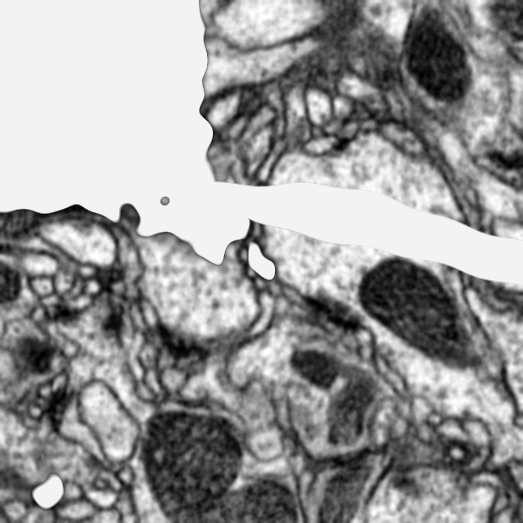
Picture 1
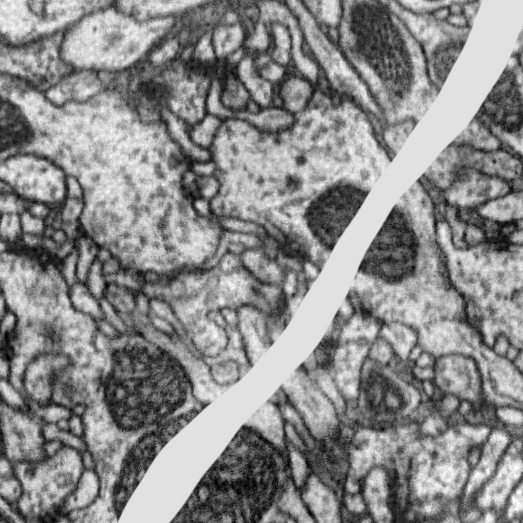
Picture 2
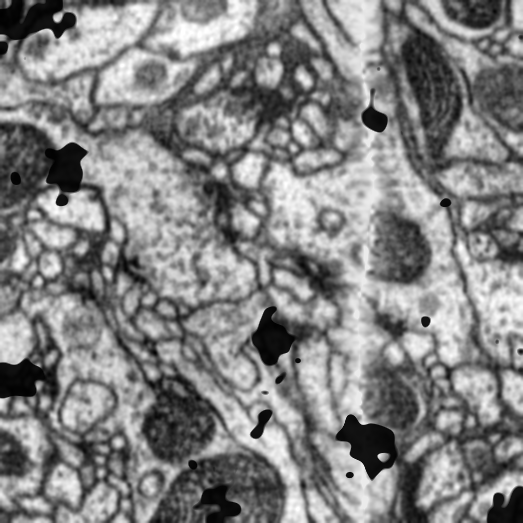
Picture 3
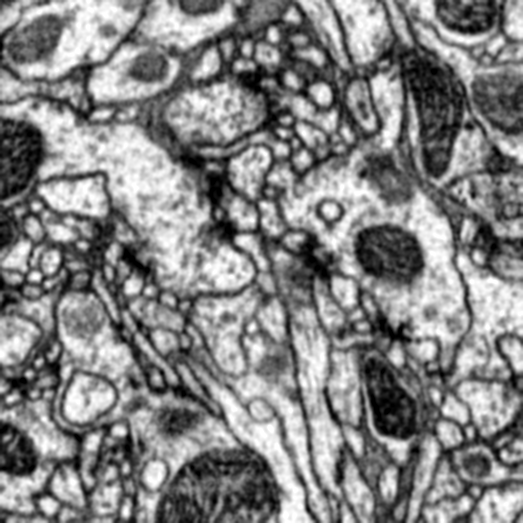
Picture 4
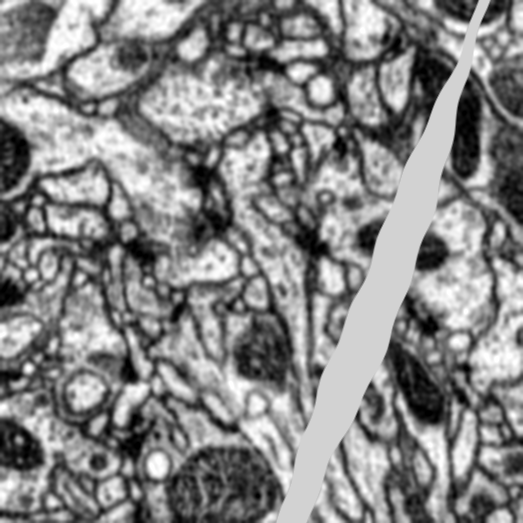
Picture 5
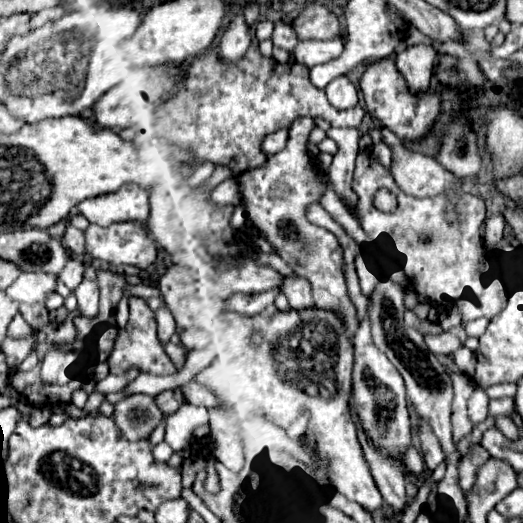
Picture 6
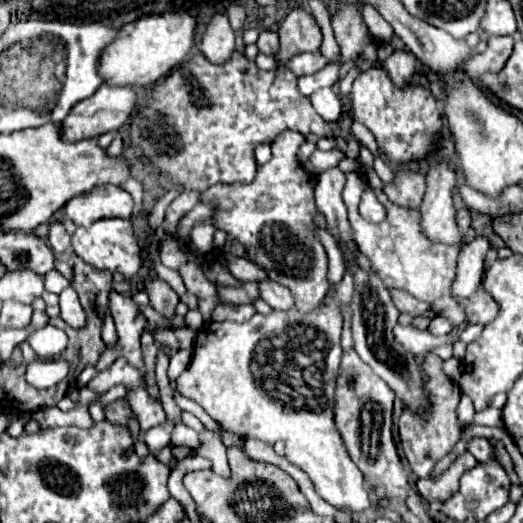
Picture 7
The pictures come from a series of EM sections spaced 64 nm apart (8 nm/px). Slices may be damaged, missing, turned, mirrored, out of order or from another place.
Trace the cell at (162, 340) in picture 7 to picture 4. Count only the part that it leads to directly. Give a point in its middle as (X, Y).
(167, 343)

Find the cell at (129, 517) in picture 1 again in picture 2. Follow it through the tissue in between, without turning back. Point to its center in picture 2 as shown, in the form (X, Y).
(89, 487)

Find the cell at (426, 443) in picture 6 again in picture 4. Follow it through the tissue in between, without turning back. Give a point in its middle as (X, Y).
(388, 483)

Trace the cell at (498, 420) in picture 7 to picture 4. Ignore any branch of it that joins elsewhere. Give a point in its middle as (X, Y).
(452, 409)

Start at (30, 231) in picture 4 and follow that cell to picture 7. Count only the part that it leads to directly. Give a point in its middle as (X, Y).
(60, 241)

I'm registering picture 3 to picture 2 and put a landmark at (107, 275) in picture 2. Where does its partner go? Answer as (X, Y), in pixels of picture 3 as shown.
(143, 309)

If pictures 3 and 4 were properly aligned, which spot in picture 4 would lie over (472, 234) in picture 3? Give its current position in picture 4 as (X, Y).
(472, 242)

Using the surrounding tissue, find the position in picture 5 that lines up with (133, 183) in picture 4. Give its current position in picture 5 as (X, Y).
(128, 175)

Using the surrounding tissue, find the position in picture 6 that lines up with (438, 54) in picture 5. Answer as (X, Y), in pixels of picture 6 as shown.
(453, 48)

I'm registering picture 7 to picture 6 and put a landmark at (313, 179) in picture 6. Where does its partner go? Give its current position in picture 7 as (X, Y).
(299, 190)

